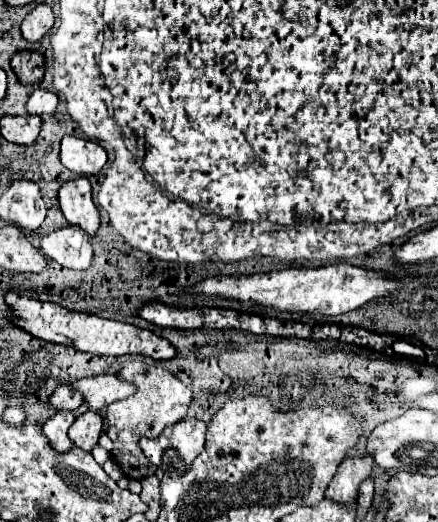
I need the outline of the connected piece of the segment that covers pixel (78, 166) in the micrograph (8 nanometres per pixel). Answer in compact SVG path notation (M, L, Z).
M76 136L62 138L62 164L76 174L96 174L106 164L106 150L90 140Z

